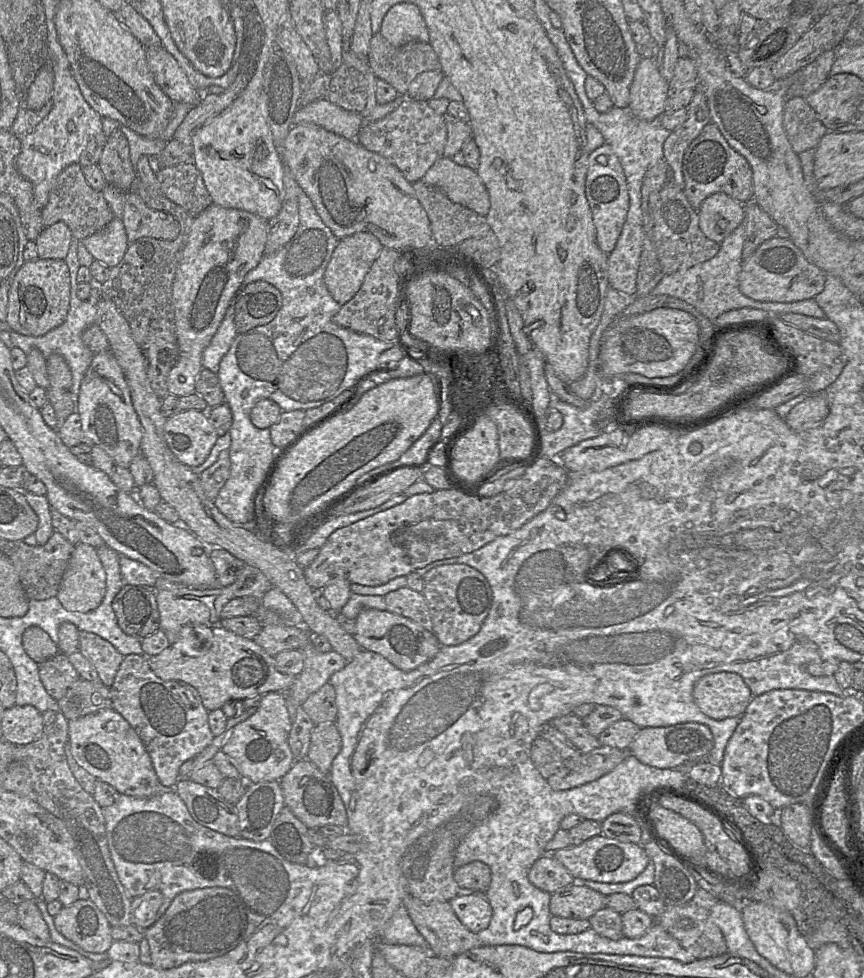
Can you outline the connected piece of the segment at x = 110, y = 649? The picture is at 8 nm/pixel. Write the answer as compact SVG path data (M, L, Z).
M79 631L79 651L95 668L100 681L110 688L124 656L110 642L86 631Z

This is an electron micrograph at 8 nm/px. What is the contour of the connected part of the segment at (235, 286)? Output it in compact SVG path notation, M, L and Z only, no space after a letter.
M212 203L194 217L190 234L182 251L172 287L175 333L179 357L167 377L170 394L184 396L195 392L196 380L202 370L202 356L220 326L227 308L238 291L245 275L255 268L264 256L268 220L256 214L235 208L225 208Z

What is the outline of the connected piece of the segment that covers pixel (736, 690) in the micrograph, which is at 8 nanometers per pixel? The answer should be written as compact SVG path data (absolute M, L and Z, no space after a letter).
M717 672L699 678L693 697L708 717L723 720L741 717L753 698L743 678L734 672Z

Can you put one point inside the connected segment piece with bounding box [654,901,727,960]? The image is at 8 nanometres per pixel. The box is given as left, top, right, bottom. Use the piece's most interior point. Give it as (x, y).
(692, 925)

